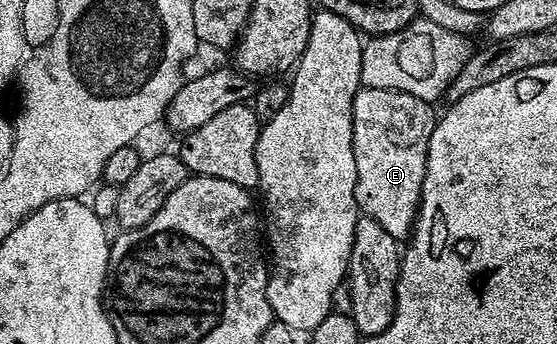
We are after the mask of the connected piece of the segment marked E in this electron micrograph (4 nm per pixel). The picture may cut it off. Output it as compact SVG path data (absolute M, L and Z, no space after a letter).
M359 88L352 106L352 146L356 154L356 202L361 215L371 216L392 238L405 241L413 233L418 218L418 204L422 201L422 187L428 158L428 142L436 123L436 112L425 100L396 90Z

